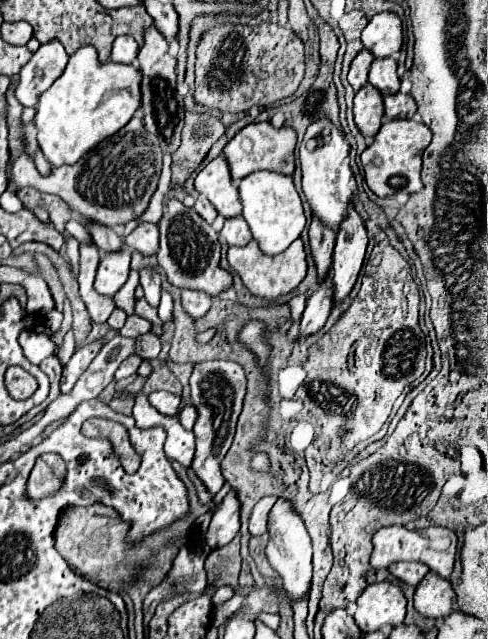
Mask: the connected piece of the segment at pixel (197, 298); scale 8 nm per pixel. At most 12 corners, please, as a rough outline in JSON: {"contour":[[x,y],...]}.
{"contour":[[183,290],[185,312],[195,320],[205,316],[213,298]]}

